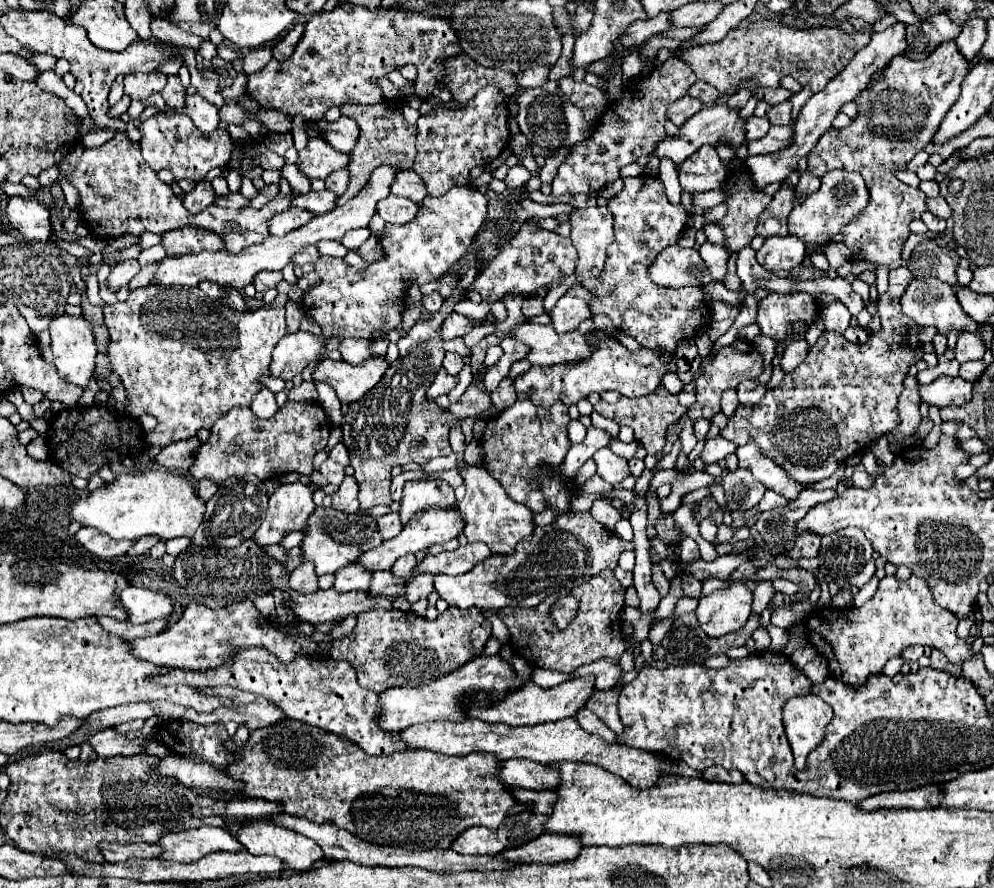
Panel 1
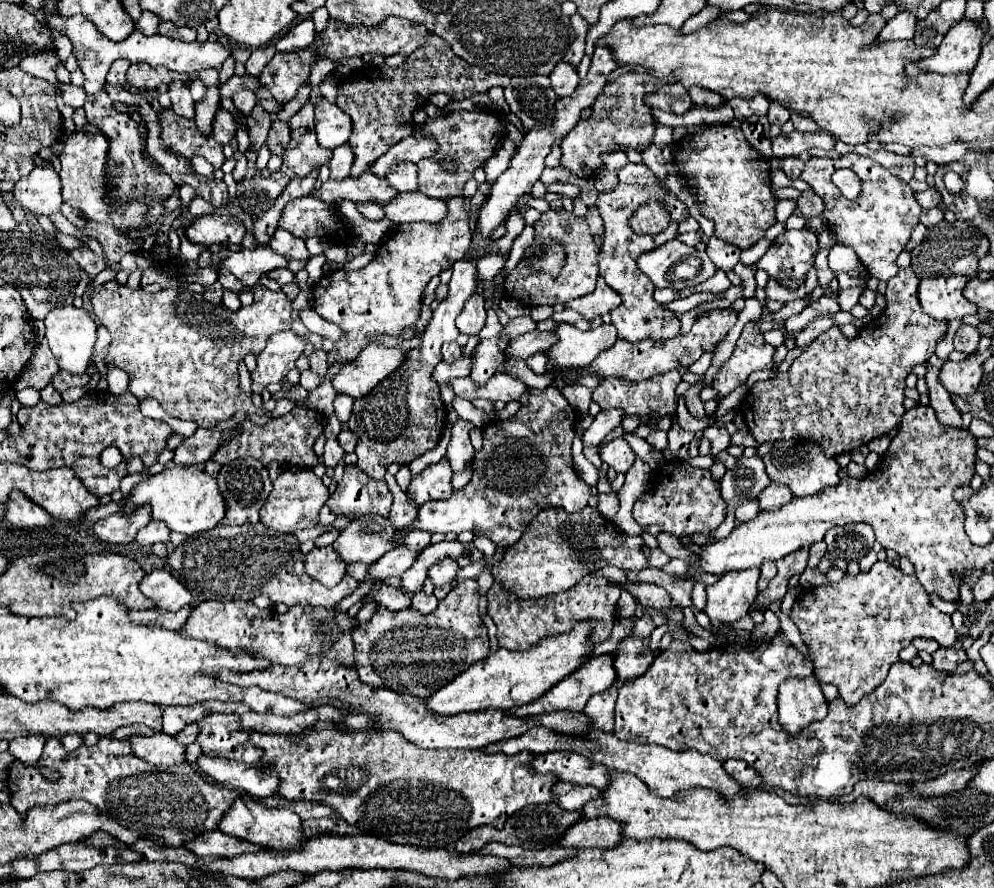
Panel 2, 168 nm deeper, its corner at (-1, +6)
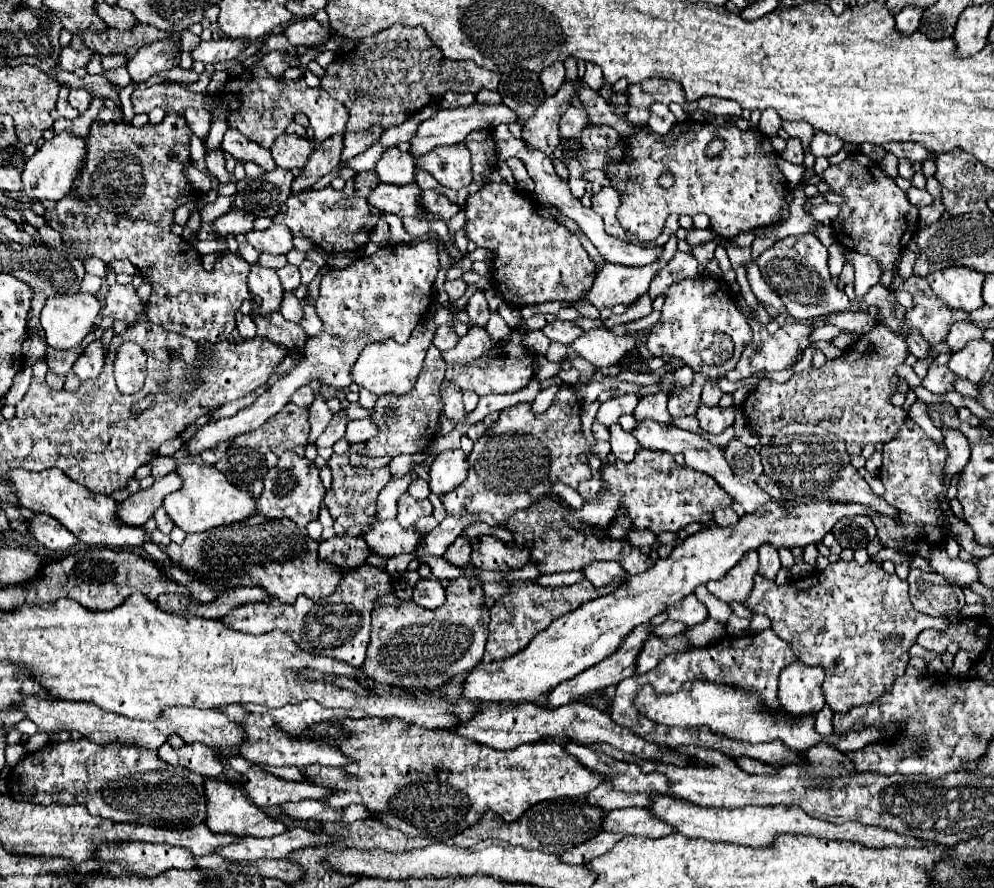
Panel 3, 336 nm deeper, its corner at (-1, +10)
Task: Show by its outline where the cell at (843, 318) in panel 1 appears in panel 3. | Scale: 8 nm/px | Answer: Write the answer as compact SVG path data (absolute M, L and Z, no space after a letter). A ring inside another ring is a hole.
M846 250L846 252L844 252L844 260L854 266L854 272L856 272L854 292L856 292L856 298L860 300L874 284L880 282L882 270L880 270L880 266L874 262L874 258L864 256L864 254L858 254L858 252L852 252L852 250Z

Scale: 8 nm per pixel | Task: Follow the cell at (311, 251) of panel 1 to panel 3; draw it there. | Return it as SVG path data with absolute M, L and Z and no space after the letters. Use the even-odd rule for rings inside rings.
M272 224L270 228L258 232L258 230L250 230L246 234L246 240L258 250L258 252L268 252L268 254L288 254L294 244L292 244L292 234L290 230L286 230L286 226L278 226Z

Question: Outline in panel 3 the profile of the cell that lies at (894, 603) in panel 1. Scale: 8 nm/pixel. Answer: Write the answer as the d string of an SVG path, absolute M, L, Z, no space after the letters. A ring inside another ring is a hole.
M838 560L822 572L814 572L806 578L790 580L790 584L776 586L776 582L762 576L754 578L754 590L744 602L754 614L764 614L772 620L772 630L786 640L794 654L810 666L822 666L826 670L824 696L834 712L848 712L852 706L874 702L882 692L886 692L892 680L904 674L908 662L908 650L916 642L916 636L926 630L946 630L950 620L944 616L930 616L914 610L908 596L908 582L900 580L896 574L888 574L876 562L866 562L860 566L856 560Z

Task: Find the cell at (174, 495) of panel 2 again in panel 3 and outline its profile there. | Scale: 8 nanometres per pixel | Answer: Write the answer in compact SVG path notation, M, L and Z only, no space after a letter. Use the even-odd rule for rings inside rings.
M178 464L176 474L178 478L182 478L182 486L164 498L162 508L166 510L170 520L184 532L204 532L216 526L238 522L254 514L252 496L232 486L218 468L208 466L208 464L200 464L200 466L198 464Z

